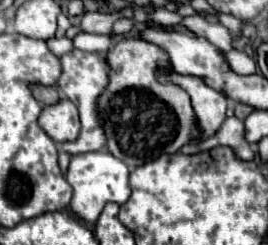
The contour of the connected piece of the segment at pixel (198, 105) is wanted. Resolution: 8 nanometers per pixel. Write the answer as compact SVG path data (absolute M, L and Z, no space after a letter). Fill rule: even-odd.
M173 68L157 70L157 80L163 84L177 84L191 96L195 118L199 124L199 140L213 136L225 122L227 96L205 84L203 78L177 74Z

